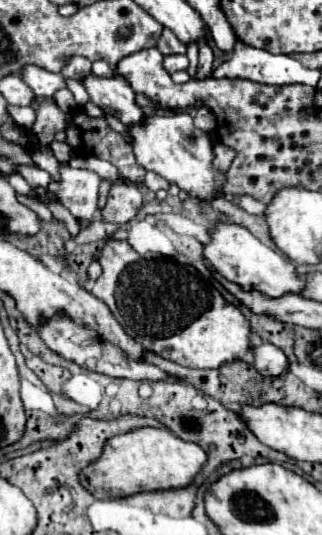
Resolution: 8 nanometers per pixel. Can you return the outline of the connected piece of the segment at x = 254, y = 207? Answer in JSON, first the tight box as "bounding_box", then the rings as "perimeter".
{"bounding_box":[238,196,266,216],"perimeter":[[[242,196],[242,198],[238,198],[238,204],[240,204],[246,212],[256,214],[256,216],[264,216],[264,212],[266,212],[266,206],[264,206],[262,202],[250,198],[250,196]]]}

